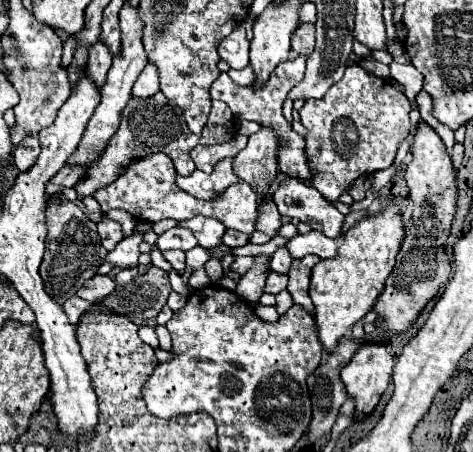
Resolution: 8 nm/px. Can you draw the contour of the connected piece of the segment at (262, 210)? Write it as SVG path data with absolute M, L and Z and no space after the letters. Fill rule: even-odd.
M264 197L264 201L258 203L258 219L256 219L256 229L274 237L276 231L280 229L280 213L276 205L272 203L272 197Z

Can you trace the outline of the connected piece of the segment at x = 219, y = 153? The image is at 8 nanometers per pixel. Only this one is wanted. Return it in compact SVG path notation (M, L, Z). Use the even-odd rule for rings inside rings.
M236 135L232 137L228 143L222 145L210 145L210 147L202 147L198 145L196 149L192 149L192 159L196 163L196 167L204 173L210 173L212 167L224 159L224 157L234 157L244 145L246 145L248 137L246 135Z

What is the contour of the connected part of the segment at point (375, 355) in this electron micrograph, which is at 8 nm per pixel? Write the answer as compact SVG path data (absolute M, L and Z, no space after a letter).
M368 341L364 343L356 355L352 357L352 361L342 369L340 377L348 389L348 395L354 399L356 403L356 415L354 419L362 421L380 401L380 395L386 391L388 383L392 381L392 371L394 371L394 357L390 355L388 347L384 343L374 343L374 341Z

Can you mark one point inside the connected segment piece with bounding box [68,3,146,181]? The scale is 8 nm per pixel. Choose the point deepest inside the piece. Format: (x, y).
(116, 93)

